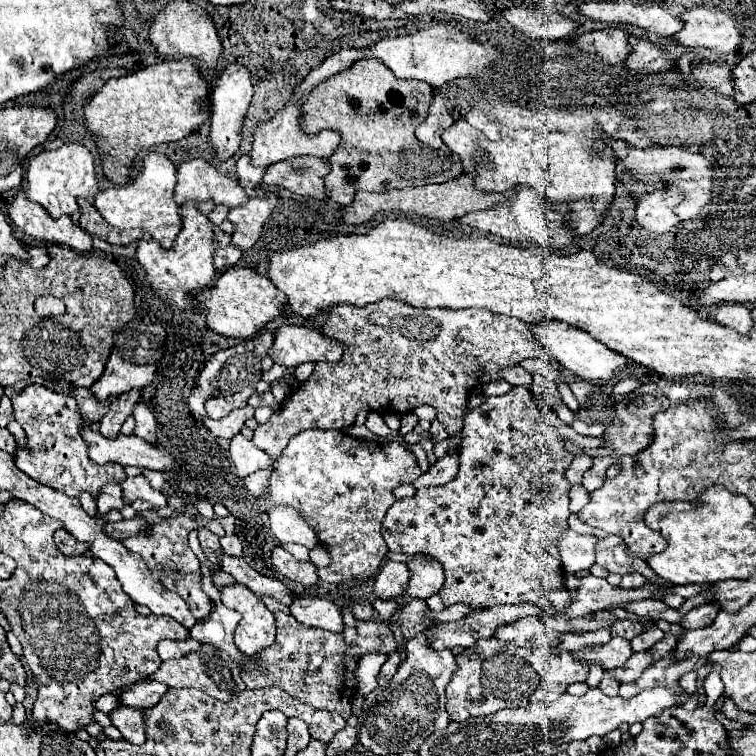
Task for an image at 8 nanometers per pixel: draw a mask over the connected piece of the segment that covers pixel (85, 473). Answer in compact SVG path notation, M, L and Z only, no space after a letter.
M28 385L20 395L12 397L14 417L24 427L28 435L28 443L32 451L16 451L16 467L24 471L38 483L44 483L52 489L58 489L70 497L78 497L82 491L98 497L100 487L104 483L122 483L126 479L124 467L118 463L106 463L102 467L94 467L86 455L86 443L78 435L78 427L86 425L86 421L78 413L78 405L74 397L50 391L40 385Z

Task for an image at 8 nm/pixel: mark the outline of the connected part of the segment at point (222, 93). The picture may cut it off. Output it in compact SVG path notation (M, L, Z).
M230 65L218 79L212 91L212 121L210 121L210 141L214 147L214 159L224 163L234 157L242 143L242 127L246 109L252 99L252 79L244 67Z

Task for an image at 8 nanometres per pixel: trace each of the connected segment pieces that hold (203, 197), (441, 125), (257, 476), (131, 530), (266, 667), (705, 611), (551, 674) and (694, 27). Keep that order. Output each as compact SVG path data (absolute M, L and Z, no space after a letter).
M192 159L178 167L178 183L174 201L182 207L190 201L214 201L230 209L242 207L248 201L248 193L238 181L226 177L204 159Z
M435 95L428 110L428 117L422 121L422 125L416 129L416 137L432 147L432 149L440 149L442 147L442 131L446 131L450 125L454 123L454 119L450 117L450 113L444 107L444 96Z
M268 467L268 469L260 469L260 471L256 471L256 473L250 473L250 475L244 479L244 483L246 483L248 491L250 491L254 497L258 497L258 495L262 495L262 491L266 491L266 481L268 481L270 475L272 475L272 469L270 469L270 467Z
M134 517L134 519L122 519L118 523L106 523L104 531L112 539L126 539L130 535L138 535L142 527L146 527L146 521L142 517Z
M276 613L276 641L254 655L254 661L260 669L242 671L242 681L254 687L270 687L276 685L286 693L312 703L318 709L330 709L340 713L344 719L352 715L352 699L356 695L355 673L358 659L366 653L386 653L396 651L396 639L386 623L378 621L358 621L358 641L348 645L342 633L322 631L302 627L290 613Z
M706 603L706 605L700 605L696 609L692 609L690 613L686 613L680 621L682 629L700 629L700 627L708 627L714 617L718 615L718 607L712 605L712 603Z
M480 639L476 645L456 655L456 671L446 685L446 709L452 721L466 721L468 717L490 715L506 707L522 707L532 701L554 701L568 685L584 683L588 667L578 663L570 651L564 649L524 649L510 643L496 643L496 639Z
M696 7L680 15L684 23L682 31L674 33L672 39L682 47L704 47L714 53L732 53L740 45L738 19L732 13L708 7Z

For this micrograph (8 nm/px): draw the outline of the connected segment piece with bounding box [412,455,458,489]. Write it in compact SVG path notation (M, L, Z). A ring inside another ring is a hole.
M444 455L424 475L420 475L412 485L416 489L422 489L422 487L440 487L440 485L450 483L456 475L458 475L458 457L456 455Z

